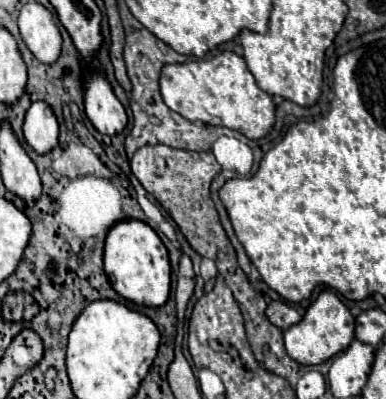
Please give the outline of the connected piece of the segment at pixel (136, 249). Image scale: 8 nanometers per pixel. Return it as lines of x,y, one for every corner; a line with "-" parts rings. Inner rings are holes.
133,218
117,222
107,232
103,262
111,286
123,298
143,306
163,306
165,300
169,298
169,286
171,286
169,254
157,232
147,222

